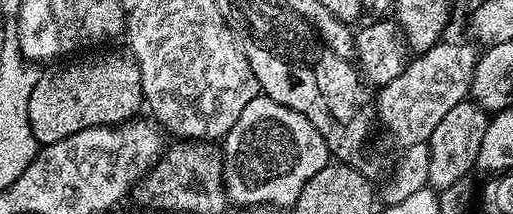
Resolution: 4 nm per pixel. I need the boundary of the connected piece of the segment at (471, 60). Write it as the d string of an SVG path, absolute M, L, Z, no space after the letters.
M448 41L433 45L426 53L414 56L406 65L403 75L380 86L378 93L381 94L378 97L376 94L377 113L381 116L382 123L389 128L390 135L398 141L398 146L428 141L431 131L439 127L443 115L447 115L447 111L451 111L455 103L470 96L479 56L478 46Z

